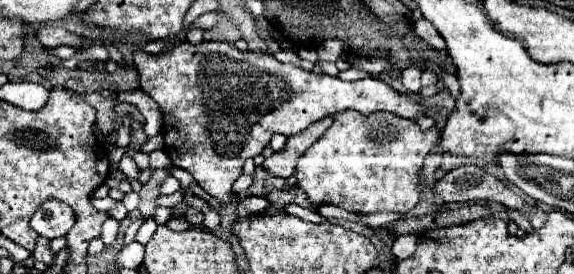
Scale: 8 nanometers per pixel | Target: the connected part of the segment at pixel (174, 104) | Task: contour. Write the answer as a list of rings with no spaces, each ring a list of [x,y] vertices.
[[[188,41],[176,45],[168,53],[148,55],[144,51],[134,53],[134,69],[140,73],[140,89],[150,95],[162,111],[162,137],[164,151],[170,157],[170,167],[188,171],[194,181],[220,203],[238,201],[238,195],[232,191],[234,181],[242,175],[244,161],[262,153],[274,133],[292,137],[302,133],[314,121],[320,121],[338,111],[356,109],[362,115],[372,115],[376,111],[394,113],[398,117],[416,119],[422,107],[412,99],[410,93],[398,93],[382,79],[360,79],[360,81],[342,81],[330,75],[316,75],[302,67],[280,63],[268,53],[238,51],[230,43],[204,41],[200,45],[190,45]]]

